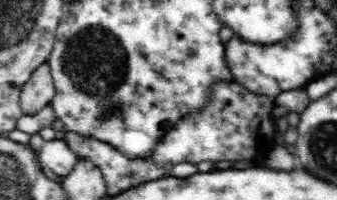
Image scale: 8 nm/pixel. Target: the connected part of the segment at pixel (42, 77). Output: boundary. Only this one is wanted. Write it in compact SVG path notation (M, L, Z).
M48 63L39 65L25 82L20 93L20 106L24 115L35 115L41 107L50 105L55 95L55 84Z

